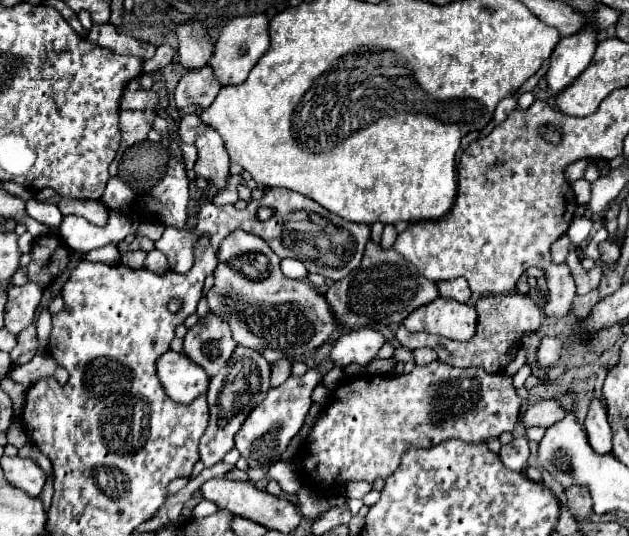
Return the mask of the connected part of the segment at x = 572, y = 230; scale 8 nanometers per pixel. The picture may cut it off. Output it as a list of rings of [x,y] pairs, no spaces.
[[[575,215],[573,221],[571,221],[571,225],[569,225],[569,229],[567,229],[567,235],[569,235],[569,239],[571,239],[575,245],[579,245],[581,241],[585,241],[585,239],[589,237],[591,227],[593,227],[593,221],[591,221],[589,217],[585,217],[585,215]]]

